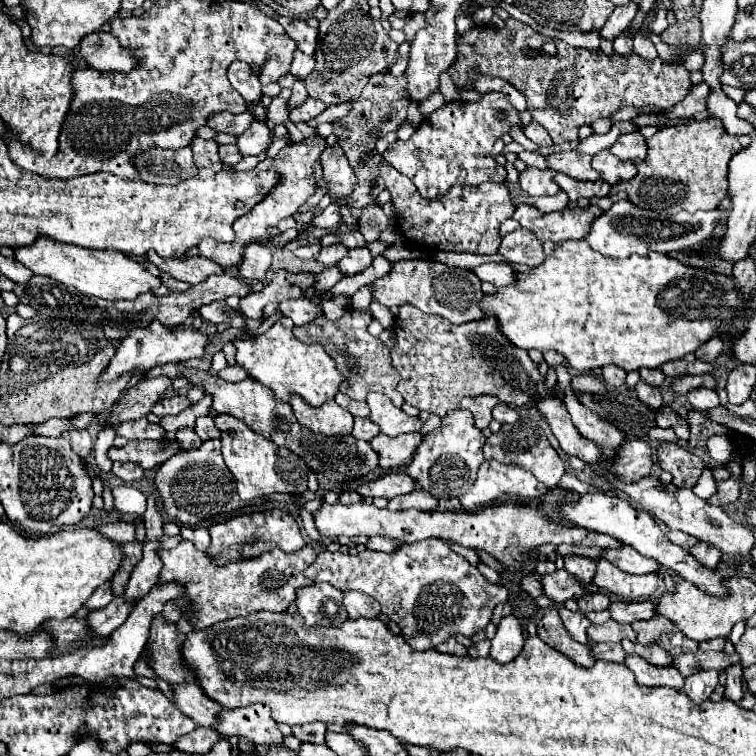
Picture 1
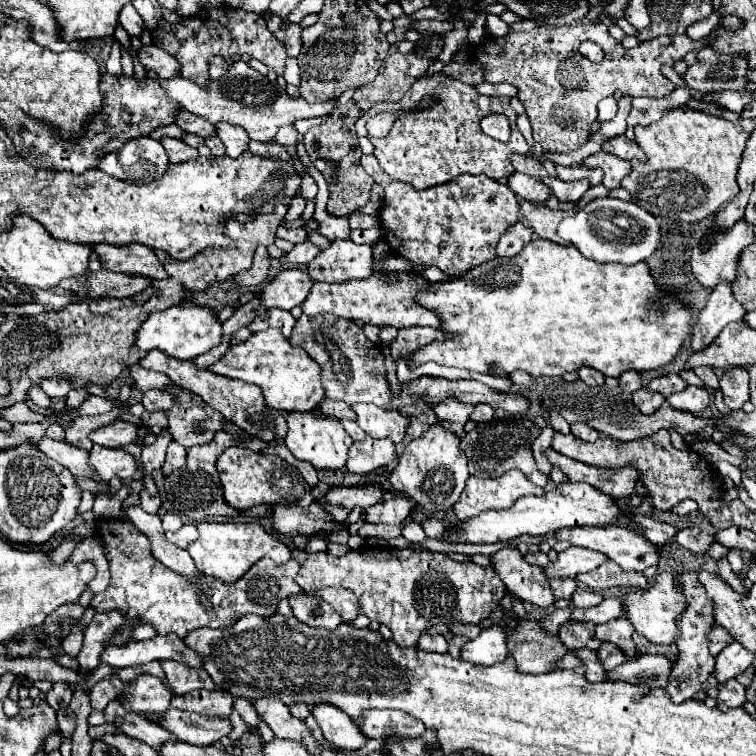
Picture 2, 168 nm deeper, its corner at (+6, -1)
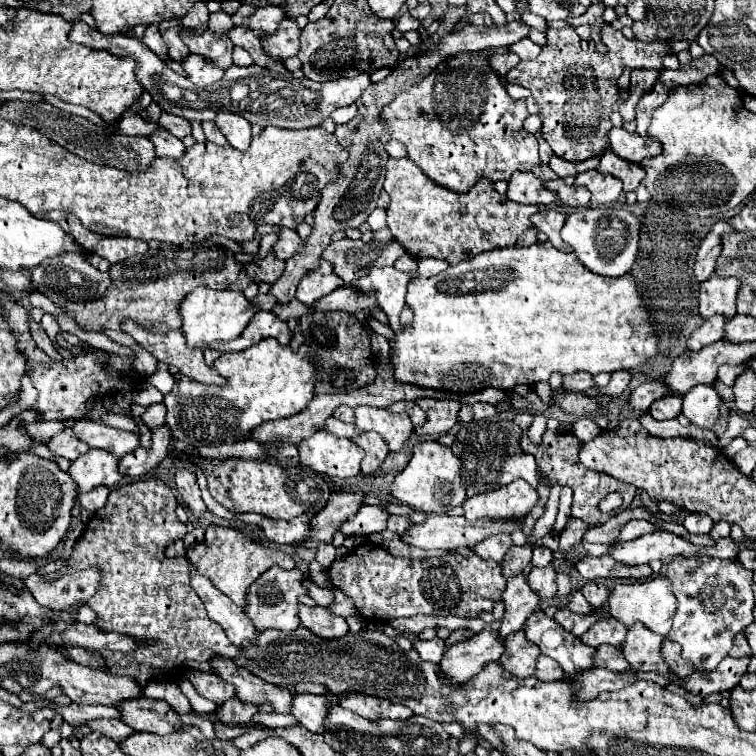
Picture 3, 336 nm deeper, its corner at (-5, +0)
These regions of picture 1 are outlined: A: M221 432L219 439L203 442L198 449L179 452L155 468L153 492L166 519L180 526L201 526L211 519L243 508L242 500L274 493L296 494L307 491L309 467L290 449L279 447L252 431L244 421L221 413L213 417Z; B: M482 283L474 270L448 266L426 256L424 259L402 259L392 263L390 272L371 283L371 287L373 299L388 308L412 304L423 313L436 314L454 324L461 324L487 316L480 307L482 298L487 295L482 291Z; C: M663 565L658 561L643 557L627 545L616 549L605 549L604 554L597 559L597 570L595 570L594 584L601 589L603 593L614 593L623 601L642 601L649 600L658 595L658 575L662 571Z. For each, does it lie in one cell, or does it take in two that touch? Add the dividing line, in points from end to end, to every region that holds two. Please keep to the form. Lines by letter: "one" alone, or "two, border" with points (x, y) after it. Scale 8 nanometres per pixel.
A: two, border (219, 438), (221, 457), (234, 479), (235, 489), (243, 499)
B: one
C: two, border (600, 557), (609, 560), (631, 574), (656, 574)

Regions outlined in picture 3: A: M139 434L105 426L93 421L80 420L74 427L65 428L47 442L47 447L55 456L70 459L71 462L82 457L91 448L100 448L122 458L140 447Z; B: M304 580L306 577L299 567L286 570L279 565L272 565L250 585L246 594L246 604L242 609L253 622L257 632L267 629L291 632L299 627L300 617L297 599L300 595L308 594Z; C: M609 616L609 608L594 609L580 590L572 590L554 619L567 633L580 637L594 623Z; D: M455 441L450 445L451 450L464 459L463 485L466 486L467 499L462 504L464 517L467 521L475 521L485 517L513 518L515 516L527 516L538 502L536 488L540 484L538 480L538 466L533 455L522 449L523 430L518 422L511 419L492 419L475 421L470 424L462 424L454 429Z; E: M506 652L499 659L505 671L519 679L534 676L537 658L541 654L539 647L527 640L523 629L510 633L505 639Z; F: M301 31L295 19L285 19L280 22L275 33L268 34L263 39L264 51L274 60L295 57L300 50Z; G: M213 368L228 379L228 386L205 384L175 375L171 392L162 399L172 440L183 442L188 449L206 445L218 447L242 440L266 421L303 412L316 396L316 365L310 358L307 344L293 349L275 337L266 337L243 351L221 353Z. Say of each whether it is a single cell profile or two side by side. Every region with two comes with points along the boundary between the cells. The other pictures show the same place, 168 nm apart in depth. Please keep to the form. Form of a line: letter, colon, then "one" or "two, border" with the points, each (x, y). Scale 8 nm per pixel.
A: two, border (72, 428), (80, 438), (92, 447)
B: one
C: two, border (564, 603), (574, 612), (585, 613), (594, 609)
D: two, border (535, 488), (522, 477), (516, 477), (502, 486), (473, 494), (468, 498)
E: one
F: one
G: one

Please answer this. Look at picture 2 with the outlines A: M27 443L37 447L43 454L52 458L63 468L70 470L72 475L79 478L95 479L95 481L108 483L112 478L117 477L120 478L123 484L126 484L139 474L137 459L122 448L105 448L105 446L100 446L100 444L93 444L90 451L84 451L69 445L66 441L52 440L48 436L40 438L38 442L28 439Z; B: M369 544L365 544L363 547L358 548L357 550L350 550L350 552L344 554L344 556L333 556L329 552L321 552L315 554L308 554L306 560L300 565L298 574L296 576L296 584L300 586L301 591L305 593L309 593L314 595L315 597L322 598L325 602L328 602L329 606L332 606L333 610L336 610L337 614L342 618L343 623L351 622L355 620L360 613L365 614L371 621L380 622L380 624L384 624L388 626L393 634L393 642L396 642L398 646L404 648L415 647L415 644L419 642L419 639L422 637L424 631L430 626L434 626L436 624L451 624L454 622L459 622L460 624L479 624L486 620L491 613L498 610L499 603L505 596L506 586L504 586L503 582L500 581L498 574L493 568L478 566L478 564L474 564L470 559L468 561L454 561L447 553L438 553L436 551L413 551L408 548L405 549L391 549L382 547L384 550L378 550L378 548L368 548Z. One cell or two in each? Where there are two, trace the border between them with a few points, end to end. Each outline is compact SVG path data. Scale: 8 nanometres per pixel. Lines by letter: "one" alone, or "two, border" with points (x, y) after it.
A: two, border (89, 451), (87, 462), (92, 470), (91, 478)
B: two, border (309, 593), (326, 586), (344, 587), (349, 589), (357, 599), (360, 612)

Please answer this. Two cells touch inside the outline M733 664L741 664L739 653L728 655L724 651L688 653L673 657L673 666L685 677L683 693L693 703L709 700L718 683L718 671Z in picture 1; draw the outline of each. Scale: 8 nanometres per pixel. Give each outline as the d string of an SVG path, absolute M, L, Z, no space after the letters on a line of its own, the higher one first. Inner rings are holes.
M724 651L688 653L673 657L673 666L682 673L683 677L702 672L703 670L714 669L722 671L733 664L741 664L739 653L734 652L728 655Z
M714 669L703 670L685 677L683 693L692 700L693 703L701 704L709 700L710 695L714 693L718 683L718 671Z

